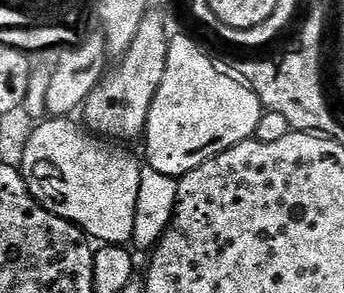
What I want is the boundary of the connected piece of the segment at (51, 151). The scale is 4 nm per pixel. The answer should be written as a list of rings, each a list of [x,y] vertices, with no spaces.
[[[48,117],[43,121],[37,122],[36,127],[28,135],[28,140],[24,143],[24,152],[20,155],[20,163],[18,162],[18,170],[23,175],[26,185],[30,189],[30,193],[41,203],[50,213],[54,213],[58,217],[62,217],[66,221],[70,221],[75,227],[81,227],[84,234],[93,240],[99,241],[104,245],[128,245],[132,243],[132,234],[134,233],[134,209],[138,209],[138,185],[142,185],[142,163],[135,159],[128,151],[123,151],[123,146],[117,145],[115,142],[109,141],[87,129],[85,129],[77,120],[72,117]]]

